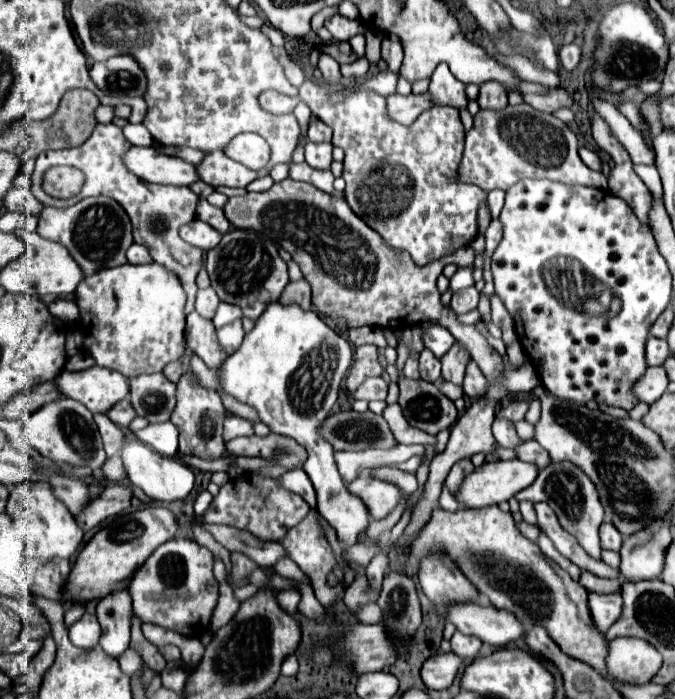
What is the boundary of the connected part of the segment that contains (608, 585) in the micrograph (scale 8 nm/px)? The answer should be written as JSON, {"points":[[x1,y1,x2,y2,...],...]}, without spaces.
{"points":[[582,570,582,586,588,590,588,592,616,592,620,590,620,582,618,580,604,580,604,578,598,578,586,570]]}

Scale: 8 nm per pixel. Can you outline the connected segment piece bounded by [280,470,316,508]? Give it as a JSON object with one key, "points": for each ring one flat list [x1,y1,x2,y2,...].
{"points":[[292,470,284,476,280,476,280,484,284,484,284,488,300,494,310,504,310,508,316,506,316,492,304,470]]}

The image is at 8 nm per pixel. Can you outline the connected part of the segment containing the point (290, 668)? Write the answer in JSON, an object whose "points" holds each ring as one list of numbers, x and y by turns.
{"points":[[290,654,290,656,284,660,284,664,282,664,282,672,280,672,280,674,285,677,293,677,298,674,298,660,296,660,294,654]]}

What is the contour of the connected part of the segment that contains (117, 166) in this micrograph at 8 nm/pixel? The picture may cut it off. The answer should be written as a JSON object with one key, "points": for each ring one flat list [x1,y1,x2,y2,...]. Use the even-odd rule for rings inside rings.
{"points":[[98,124,92,132,92,136,78,148,64,148,64,150,46,150,38,156,36,160,36,170,32,172,32,194,44,204,44,206,56,206,56,208,66,208,72,206,76,202,80,202,82,198,88,196,98,196,104,194,108,198,118,200,118,204,122,204,122,208,126,210,126,214,132,220,132,228,134,228,134,242,142,244,148,248,150,256,154,258,154,262,158,262,164,268,170,268,172,274,176,274,180,278,180,284,188,296,188,302,184,306,184,314,194,310,194,298,196,298,196,274,202,266,202,250,180,240,178,236,178,228,190,220,194,220,194,208,198,202,198,196,188,188,188,186,164,186,164,184,150,184,144,182,136,176,132,176,126,166,122,164,120,156,130,148,130,144,126,142,122,128,110,124],[50,166,74,166,78,170,82,170,84,174,84,184,80,194,76,194,70,200,58,200,52,198,48,194,42,192,40,184,42,184,42,176,44,170]]}

